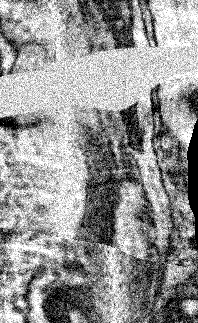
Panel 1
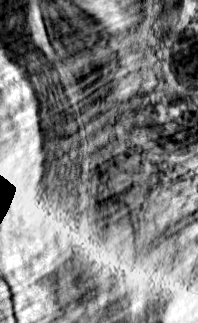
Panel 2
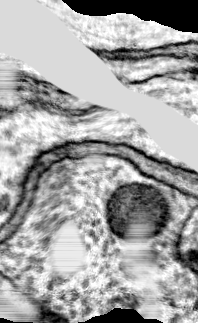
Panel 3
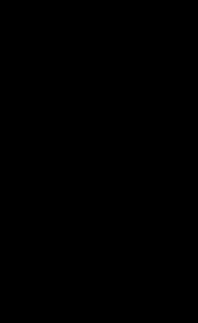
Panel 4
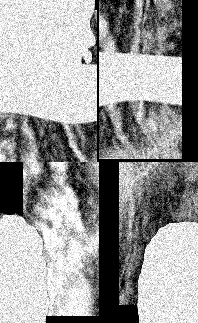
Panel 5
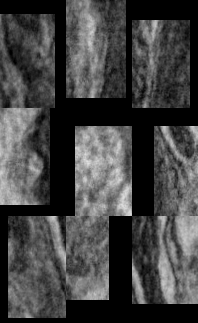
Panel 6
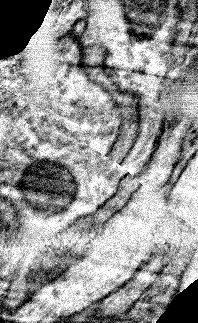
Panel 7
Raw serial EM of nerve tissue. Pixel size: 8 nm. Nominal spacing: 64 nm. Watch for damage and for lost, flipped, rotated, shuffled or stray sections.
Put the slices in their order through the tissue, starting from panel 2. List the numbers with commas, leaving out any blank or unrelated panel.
2, 5, 6, 1, 7, 3

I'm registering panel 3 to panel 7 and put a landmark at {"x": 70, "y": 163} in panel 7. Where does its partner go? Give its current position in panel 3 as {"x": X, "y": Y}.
{"x": 105, "y": 209}

